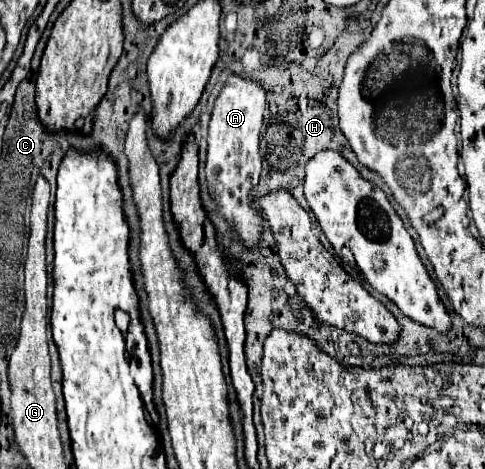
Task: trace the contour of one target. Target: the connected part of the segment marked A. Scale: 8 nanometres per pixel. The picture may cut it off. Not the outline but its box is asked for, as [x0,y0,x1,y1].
[206,74,268,248]

